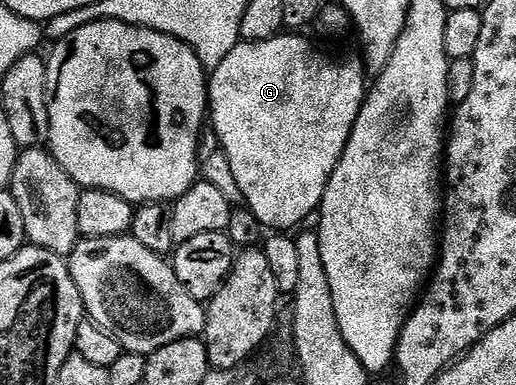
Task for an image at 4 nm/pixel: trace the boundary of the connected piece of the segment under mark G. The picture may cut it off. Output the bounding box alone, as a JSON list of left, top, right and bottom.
[207,35,369,231]

